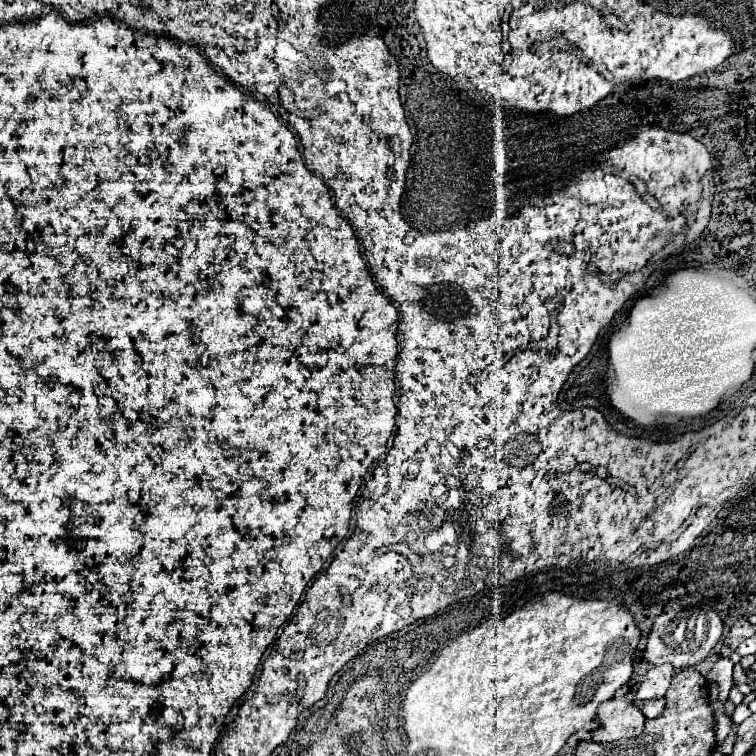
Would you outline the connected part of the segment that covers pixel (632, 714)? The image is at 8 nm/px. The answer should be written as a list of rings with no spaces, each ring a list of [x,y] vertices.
[[[616,695],[598,707],[596,721],[600,727],[592,731],[592,739],[608,743],[624,737],[638,737],[644,729],[646,717],[640,707],[632,703],[632,697]]]

